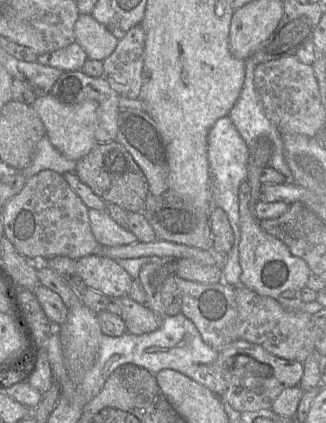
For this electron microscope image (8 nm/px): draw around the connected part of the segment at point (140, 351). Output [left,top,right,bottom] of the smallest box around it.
[45,313,223,406]

